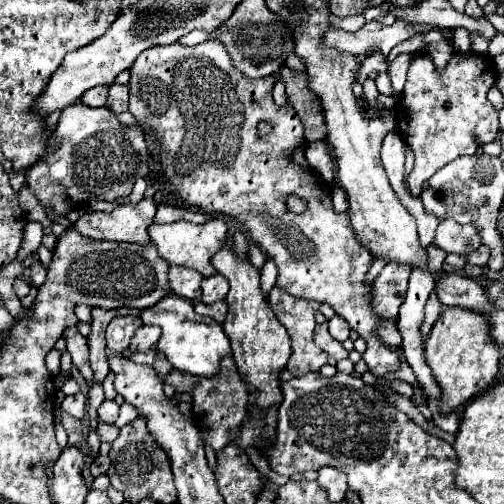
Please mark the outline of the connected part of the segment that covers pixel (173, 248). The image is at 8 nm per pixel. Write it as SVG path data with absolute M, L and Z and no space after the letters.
M218 218L208 220L204 224L192 224L186 220L180 222L172 222L172 224L152 224L148 228L150 240L158 246L158 252L164 260L168 260L170 264L180 264L180 266L188 266L198 270L202 276L210 276L216 270L212 268L210 260L212 256L222 248L222 244L226 242L226 224Z

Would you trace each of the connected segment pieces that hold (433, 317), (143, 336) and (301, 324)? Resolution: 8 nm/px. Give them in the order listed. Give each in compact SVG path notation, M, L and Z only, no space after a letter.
M430 294L428 302L426 302L426 316L424 316L422 324L420 324L420 334L422 334L424 340L428 338L432 326L434 326L434 322L438 320L440 314L442 314L442 304L440 304L440 300L438 300L434 294Z
M140 326L136 330L136 334L132 336L128 348L132 352L146 352L146 350L152 350L156 346L158 338L160 338L160 328L158 326Z
M278 286L270 292L270 308L274 310L276 318L280 320L280 324L286 328L286 332L290 334L290 342L292 342L292 356L288 360L288 370L294 376L302 376L308 372L318 372L326 362L328 362L328 354L326 352L316 352L316 344L314 344L314 326L316 326L316 312L320 308L318 302L312 300L302 300L302 298L294 298L290 296L286 290L280 290Z

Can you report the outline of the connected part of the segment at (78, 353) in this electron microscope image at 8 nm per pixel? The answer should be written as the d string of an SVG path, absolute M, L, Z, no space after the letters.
M76 326L64 330L64 340L68 344L74 366L82 366L84 362L88 362L88 338L84 338Z

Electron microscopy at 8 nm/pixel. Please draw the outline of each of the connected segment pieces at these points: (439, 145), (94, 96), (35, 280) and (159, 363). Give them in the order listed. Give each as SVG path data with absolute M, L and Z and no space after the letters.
M454 52L442 72L436 72L430 54L412 58L408 80L396 106L400 136L416 156L414 170L406 176L406 186L412 196L418 196L422 184L442 166L458 156L472 156L478 150L476 136L480 136L482 146L496 138L498 124L492 124L492 104L486 98L494 80L492 58L488 54Z
M94 86L90 90L86 90L86 94L82 96L82 104L98 108L98 106L106 106L106 96L108 96L108 88L106 86Z
M37 255L37 261L35 261L35 269L33 269L32 274L31 274L32 286L38 288L42 284L44 284L44 282L46 280L46 275L47 275L47 271L42 266L42 264L38 258L38 255Z
M156 350L156 362L154 362L152 368L156 370L156 374L160 374L160 378L164 378L164 374L172 372L172 364L170 364L170 362L164 358L164 354L160 354L158 350Z

